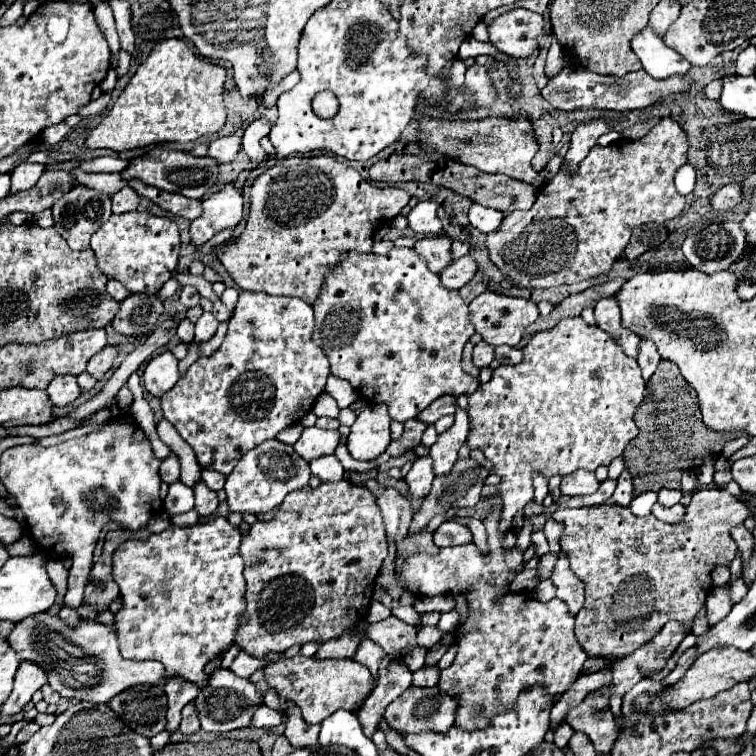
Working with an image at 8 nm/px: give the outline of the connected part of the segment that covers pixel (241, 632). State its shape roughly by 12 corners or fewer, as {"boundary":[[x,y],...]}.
{"boundary":[[347,478],[303,486],[241,542],[243,652],[365,620],[387,556]]}

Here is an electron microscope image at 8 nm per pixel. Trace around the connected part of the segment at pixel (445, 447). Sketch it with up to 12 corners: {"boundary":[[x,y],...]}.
{"boundary":[[463,408],[455,424],[431,446],[435,474],[449,474],[467,440],[469,418]]}

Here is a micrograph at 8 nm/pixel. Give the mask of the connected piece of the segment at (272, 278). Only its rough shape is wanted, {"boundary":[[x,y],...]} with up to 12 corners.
{"boundary":[[333,156],[283,158],[217,248],[241,290],[313,304],[409,202]]}

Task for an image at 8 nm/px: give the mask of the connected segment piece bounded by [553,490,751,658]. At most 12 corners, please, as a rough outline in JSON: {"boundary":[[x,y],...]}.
{"boundary":[[727,490],[665,524],[625,506],[565,508],[585,584],[575,636],[625,658],[667,620],[693,626],[731,564]]}

